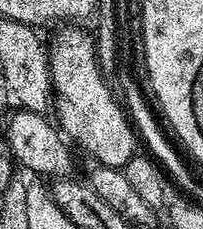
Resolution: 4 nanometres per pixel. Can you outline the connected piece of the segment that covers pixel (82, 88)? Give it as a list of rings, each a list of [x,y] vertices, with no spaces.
[[[77,24],[60,27],[57,39],[48,43],[49,75],[53,81],[52,109],[57,109],[56,125],[74,147],[82,146],[93,154],[92,161],[103,166],[124,168],[135,153],[135,129],[122,103],[113,99],[107,83],[101,79],[93,38]]]

